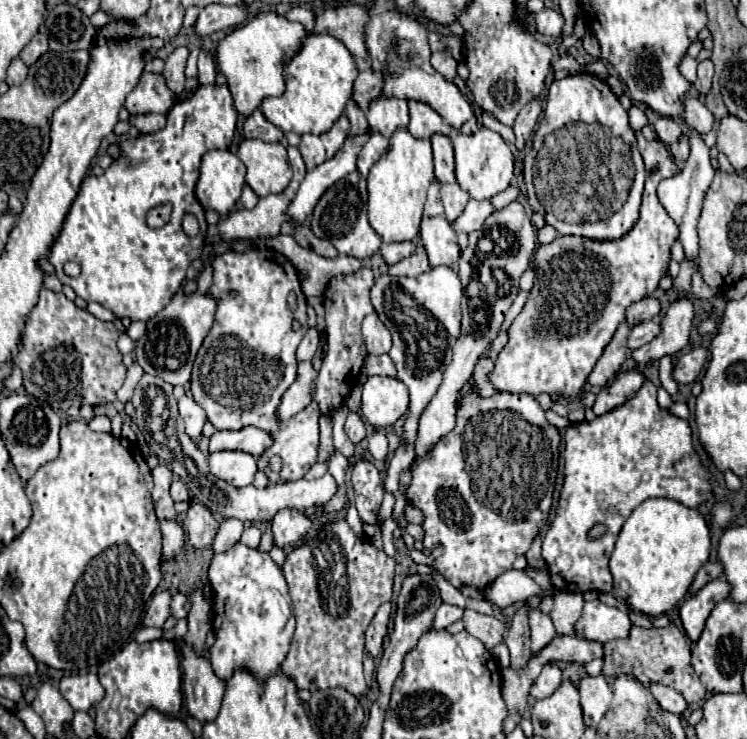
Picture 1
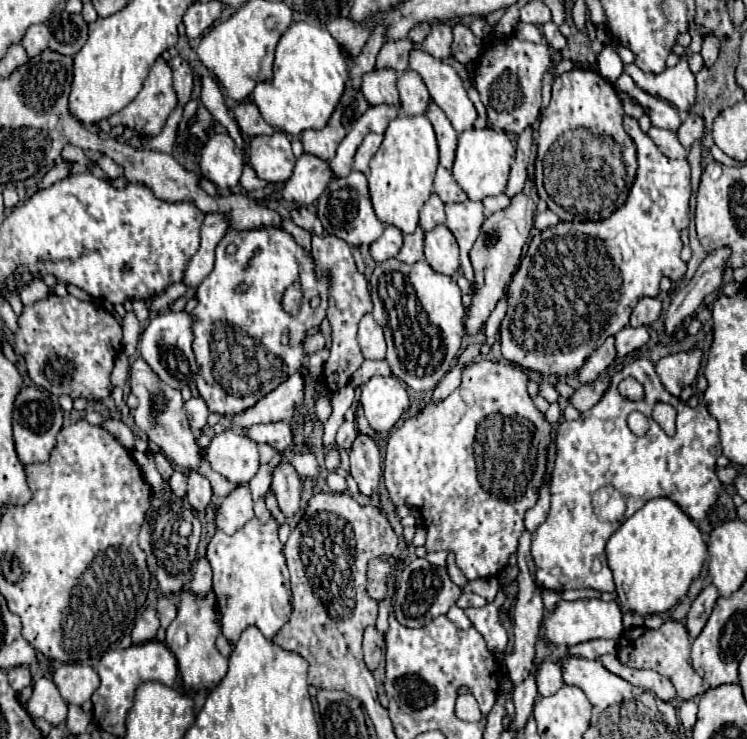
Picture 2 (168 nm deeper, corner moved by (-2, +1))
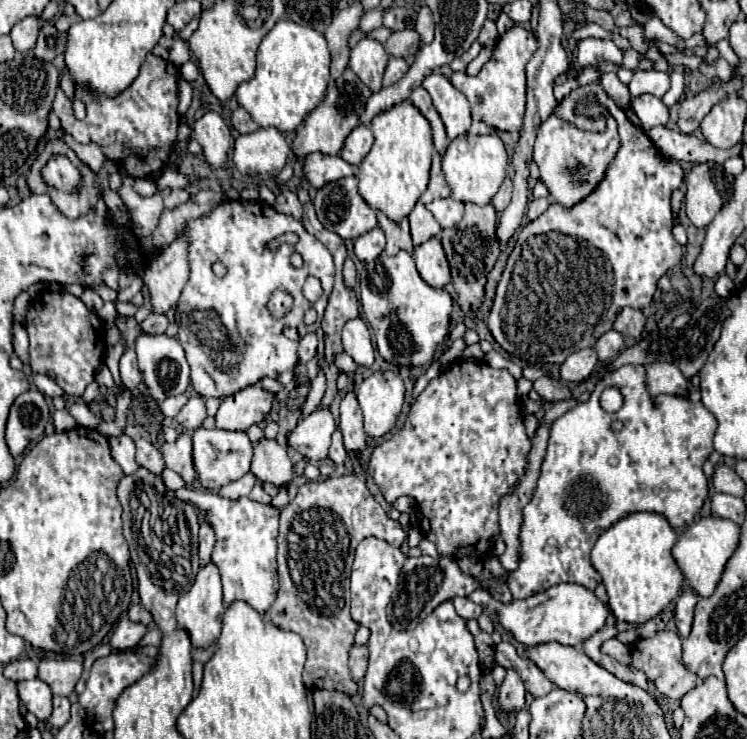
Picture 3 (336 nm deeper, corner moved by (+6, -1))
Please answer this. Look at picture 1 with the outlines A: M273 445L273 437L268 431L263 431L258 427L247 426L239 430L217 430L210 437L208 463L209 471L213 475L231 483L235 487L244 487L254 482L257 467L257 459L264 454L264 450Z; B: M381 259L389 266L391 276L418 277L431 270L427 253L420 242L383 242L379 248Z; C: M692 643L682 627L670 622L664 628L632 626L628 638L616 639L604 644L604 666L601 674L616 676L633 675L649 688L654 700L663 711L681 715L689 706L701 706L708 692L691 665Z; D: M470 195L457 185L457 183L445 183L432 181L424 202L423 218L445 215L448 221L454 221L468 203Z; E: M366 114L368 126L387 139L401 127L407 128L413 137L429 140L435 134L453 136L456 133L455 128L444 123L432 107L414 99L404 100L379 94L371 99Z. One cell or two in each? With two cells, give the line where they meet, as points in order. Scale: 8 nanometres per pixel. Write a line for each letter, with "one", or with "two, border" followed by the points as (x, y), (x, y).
A: two, border (208, 453), (224, 449), (244, 450), (256, 460)
B: two, border (416, 243), (414, 249), (406, 258), (402, 258), (389, 266)
C: two, border (649, 687), (652, 682), (671, 686), (689, 705)
D: two, border (439, 182), (439, 197), (445, 214)
E: two, border (407, 100), (408, 114), (407, 128)

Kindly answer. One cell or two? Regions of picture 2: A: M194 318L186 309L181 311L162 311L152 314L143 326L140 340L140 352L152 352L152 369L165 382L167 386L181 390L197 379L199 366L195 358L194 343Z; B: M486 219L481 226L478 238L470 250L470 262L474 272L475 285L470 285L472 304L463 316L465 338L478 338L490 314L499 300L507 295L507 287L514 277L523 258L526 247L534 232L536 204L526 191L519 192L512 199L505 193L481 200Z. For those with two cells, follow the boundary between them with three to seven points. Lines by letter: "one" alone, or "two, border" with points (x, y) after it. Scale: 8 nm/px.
A: one
B: two, border (511, 199), (504, 209), (486, 217)

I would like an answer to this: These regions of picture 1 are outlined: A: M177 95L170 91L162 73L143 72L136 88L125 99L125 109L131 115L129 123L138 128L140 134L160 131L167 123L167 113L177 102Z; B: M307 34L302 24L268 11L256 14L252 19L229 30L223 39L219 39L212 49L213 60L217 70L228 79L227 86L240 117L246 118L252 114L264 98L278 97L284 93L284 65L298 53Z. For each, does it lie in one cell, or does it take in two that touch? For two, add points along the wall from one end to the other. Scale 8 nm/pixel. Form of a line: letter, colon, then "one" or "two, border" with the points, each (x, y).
A: two, border (131, 116), (146, 113), (160, 113), (166, 116)
B: one

